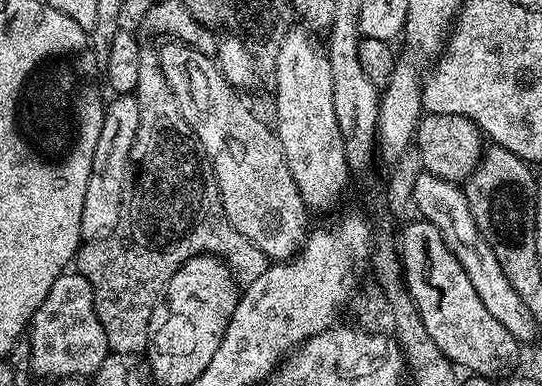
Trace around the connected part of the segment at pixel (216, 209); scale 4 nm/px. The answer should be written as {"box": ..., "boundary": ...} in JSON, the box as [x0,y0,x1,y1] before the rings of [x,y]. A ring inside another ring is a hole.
{"box":[96,52,271,355],"boundary":[[[145,52],[139,56],[139,84],[135,97],[139,104],[139,132],[135,132],[135,146],[131,148],[131,177],[121,201],[119,224],[106,238],[96,239],[101,246],[101,310],[99,324],[107,332],[107,344],[115,354],[140,355],[149,337],[149,317],[165,286],[184,262],[200,254],[211,254],[221,259],[233,273],[238,284],[259,280],[271,264],[271,259],[239,232],[231,228],[221,207],[217,181],[212,165],[207,161],[192,128],[183,120],[179,104],[167,84],[163,72],[149,74],[159,66],[145,66]]]}

